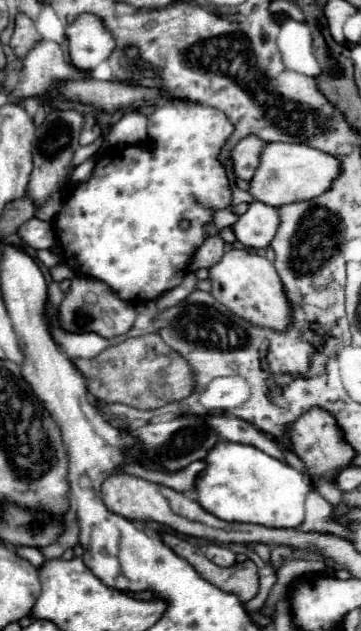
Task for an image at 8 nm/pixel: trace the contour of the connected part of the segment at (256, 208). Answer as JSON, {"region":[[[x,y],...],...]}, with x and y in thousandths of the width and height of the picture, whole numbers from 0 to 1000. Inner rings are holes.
{"region":[[[701,319],[684,338],[673,338],[651,353],[645,369],[679,391],[734,395],[751,388],[762,363],[773,363],[773,331]]]}

